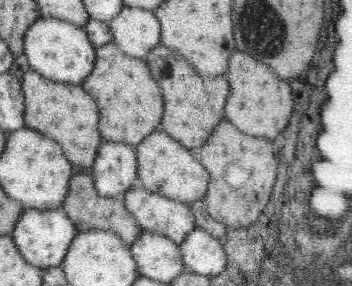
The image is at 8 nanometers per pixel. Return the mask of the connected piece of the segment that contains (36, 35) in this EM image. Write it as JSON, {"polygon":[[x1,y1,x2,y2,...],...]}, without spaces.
{"polygon":[[38,17,27,26,22,38,23,52,32,71,65,84,82,85,82,80,94,68,95,46,83,27,57,17]]}

